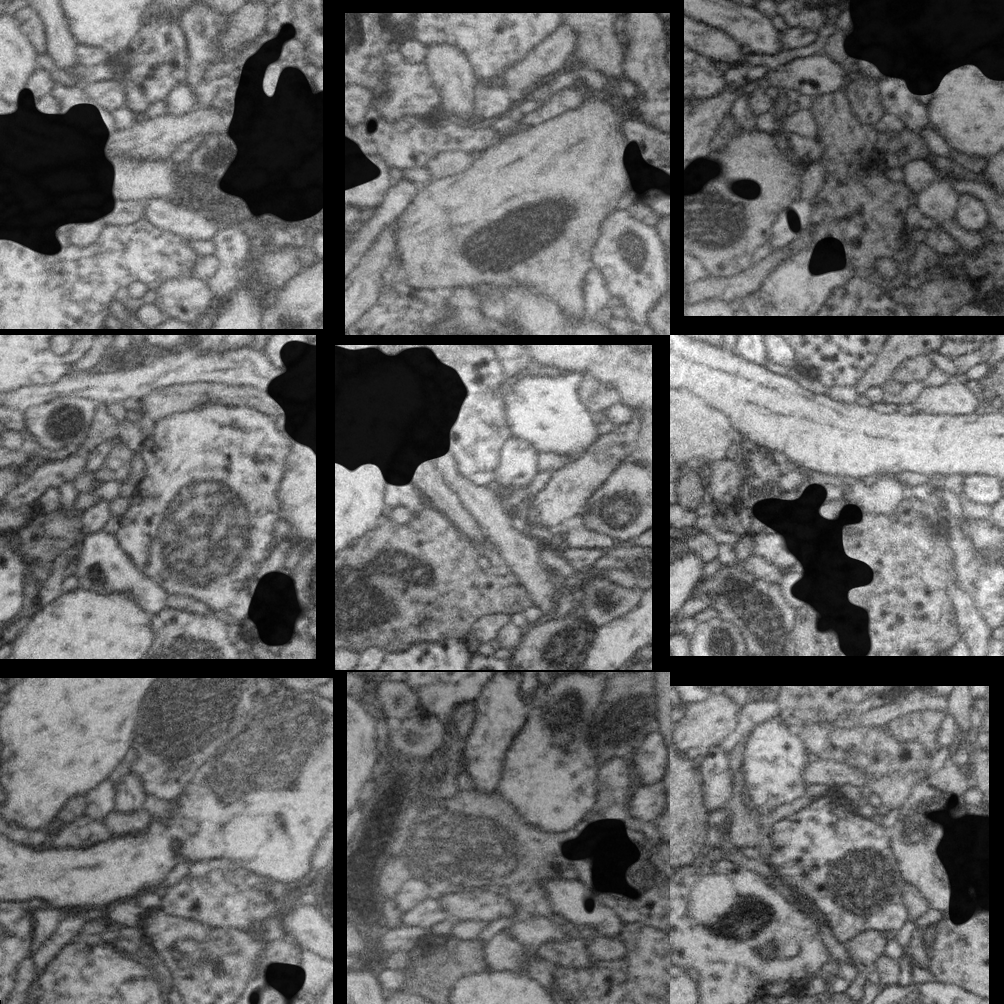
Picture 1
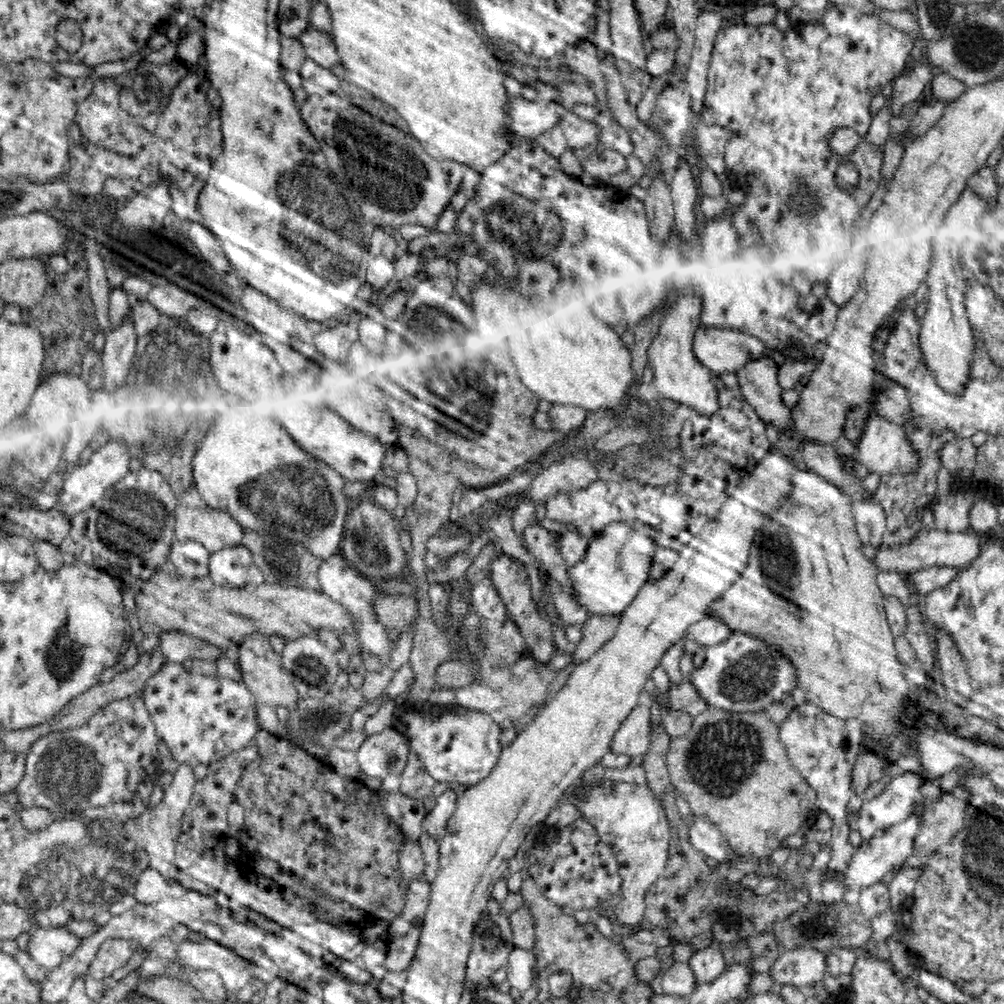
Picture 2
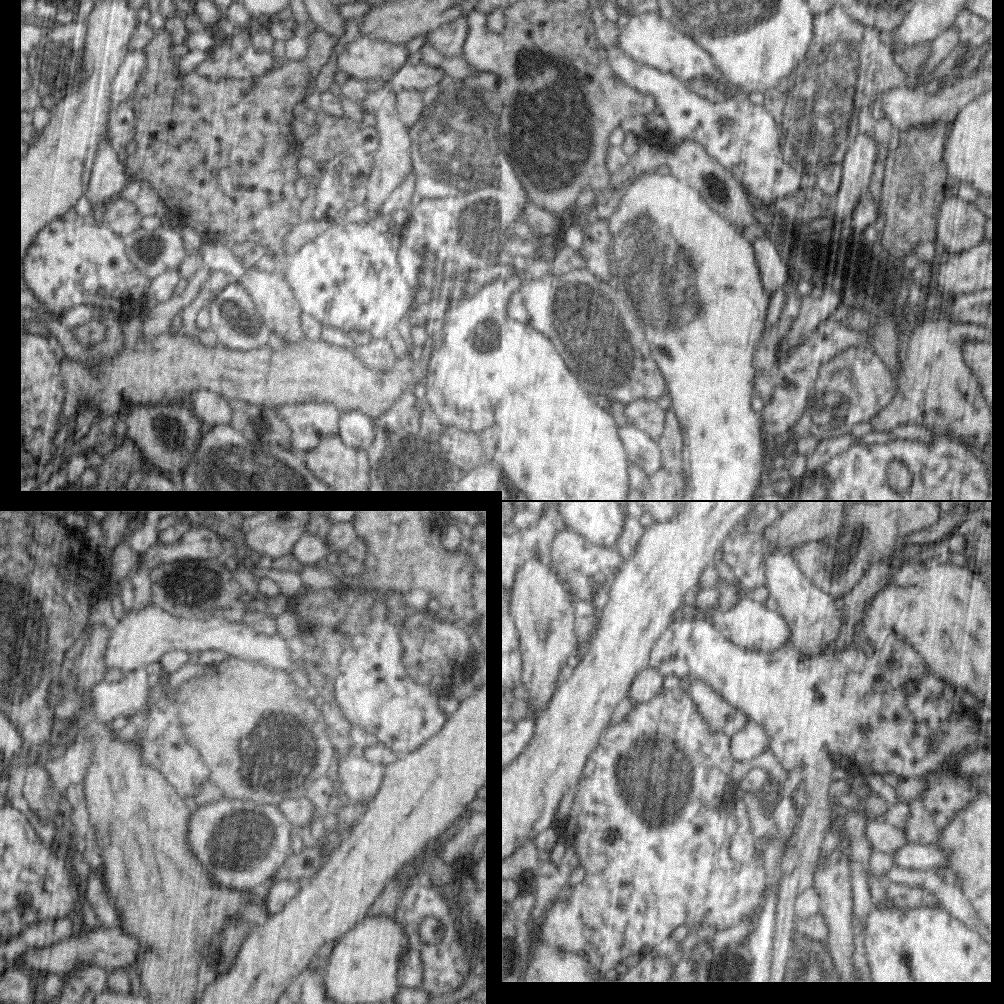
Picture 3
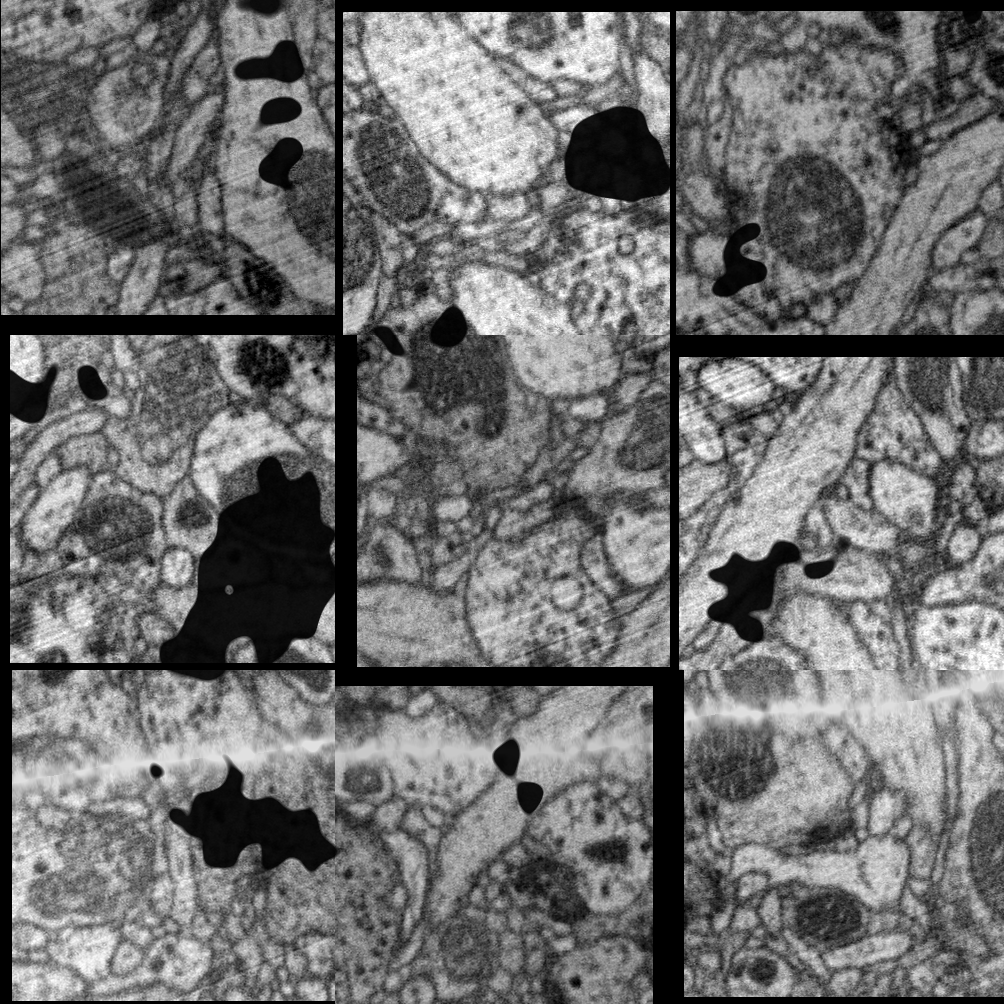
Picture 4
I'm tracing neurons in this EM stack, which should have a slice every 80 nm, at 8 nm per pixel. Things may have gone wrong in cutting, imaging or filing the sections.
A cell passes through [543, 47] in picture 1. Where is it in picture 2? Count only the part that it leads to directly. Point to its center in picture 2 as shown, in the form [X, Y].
[950, 664]

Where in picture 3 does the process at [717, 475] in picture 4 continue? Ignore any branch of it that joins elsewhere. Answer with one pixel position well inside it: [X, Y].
[810, 517]

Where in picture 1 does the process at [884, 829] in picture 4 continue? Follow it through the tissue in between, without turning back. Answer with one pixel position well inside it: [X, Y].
[710, 41]

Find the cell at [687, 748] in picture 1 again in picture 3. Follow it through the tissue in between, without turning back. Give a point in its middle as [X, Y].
[276, 303]

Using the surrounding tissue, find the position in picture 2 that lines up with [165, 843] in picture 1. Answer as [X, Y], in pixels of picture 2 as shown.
[253, 98]

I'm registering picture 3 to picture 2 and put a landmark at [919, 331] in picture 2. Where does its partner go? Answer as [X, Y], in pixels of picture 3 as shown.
[568, 640]

